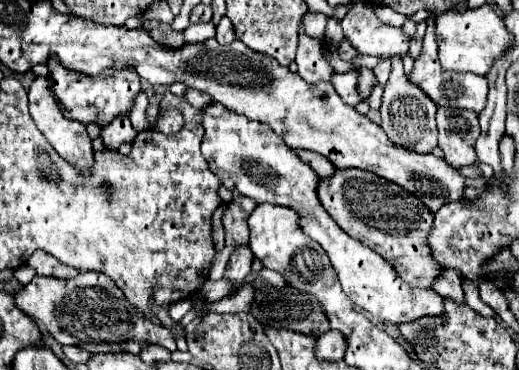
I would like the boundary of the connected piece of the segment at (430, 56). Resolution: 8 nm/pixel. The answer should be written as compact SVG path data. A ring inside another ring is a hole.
M432 18L427 21L422 54L420 54L420 58L414 62L414 70L412 70L410 80L412 80L416 86L420 86L420 88L422 88L436 104L440 104L440 106L456 106L456 108L466 108L466 110L474 110L474 112L482 112L484 106L486 106L488 80L486 80L484 76L476 76L476 74L456 74L456 72L448 72L448 70L444 70L444 68L440 66L436 28Z

